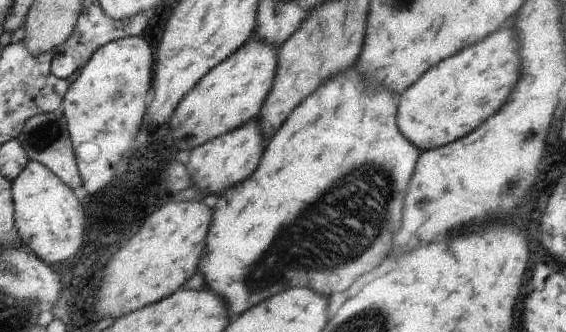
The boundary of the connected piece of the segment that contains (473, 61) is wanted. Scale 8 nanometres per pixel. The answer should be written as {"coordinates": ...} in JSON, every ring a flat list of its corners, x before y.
{"coordinates":[[509,23,482,41,460,49,454,57,436,65,418,81,400,93,397,105,397,128,419,150,446,145,474,131,486,117,504,105,508,93,518,81,518,39]]}

